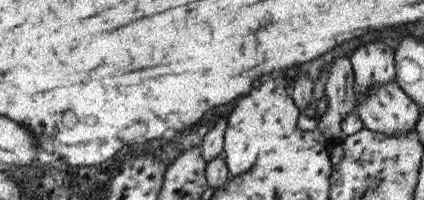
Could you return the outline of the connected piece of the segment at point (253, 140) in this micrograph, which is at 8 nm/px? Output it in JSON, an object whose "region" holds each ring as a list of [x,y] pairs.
{"region":[[[261,76],[258,87],[250,88],[250,94],[246,94],[244,98],[237,101],[236,106],[230,110],[228,114],[228,126],[226,120],[226,129],[223,138],[223,155],[226,168],[230,178],[237,177],[239,174],[245,173],[252,168],[252,164],[256,162],[258,154],[266,154],[270,152],[272,146],[276,146],[278,136],[286,136],[296,129],[296,121],[298,120],[299,112],[293,100],[290,100],[284,82],[276,82],[268,76]]]}

